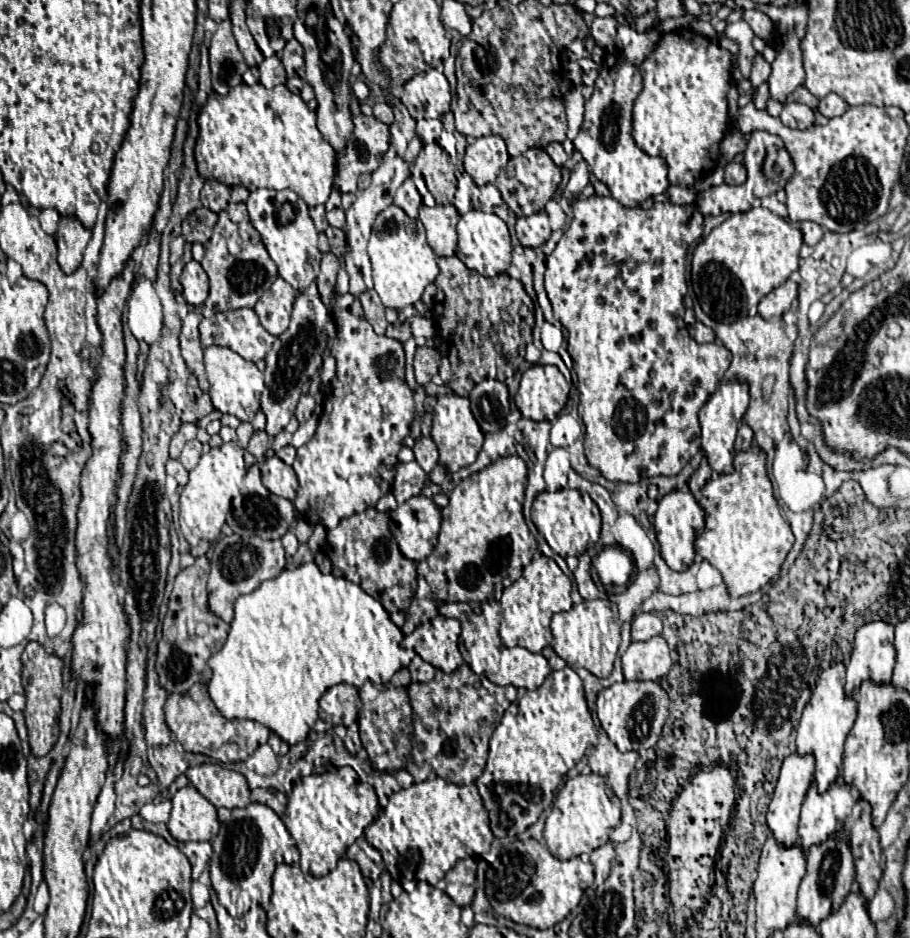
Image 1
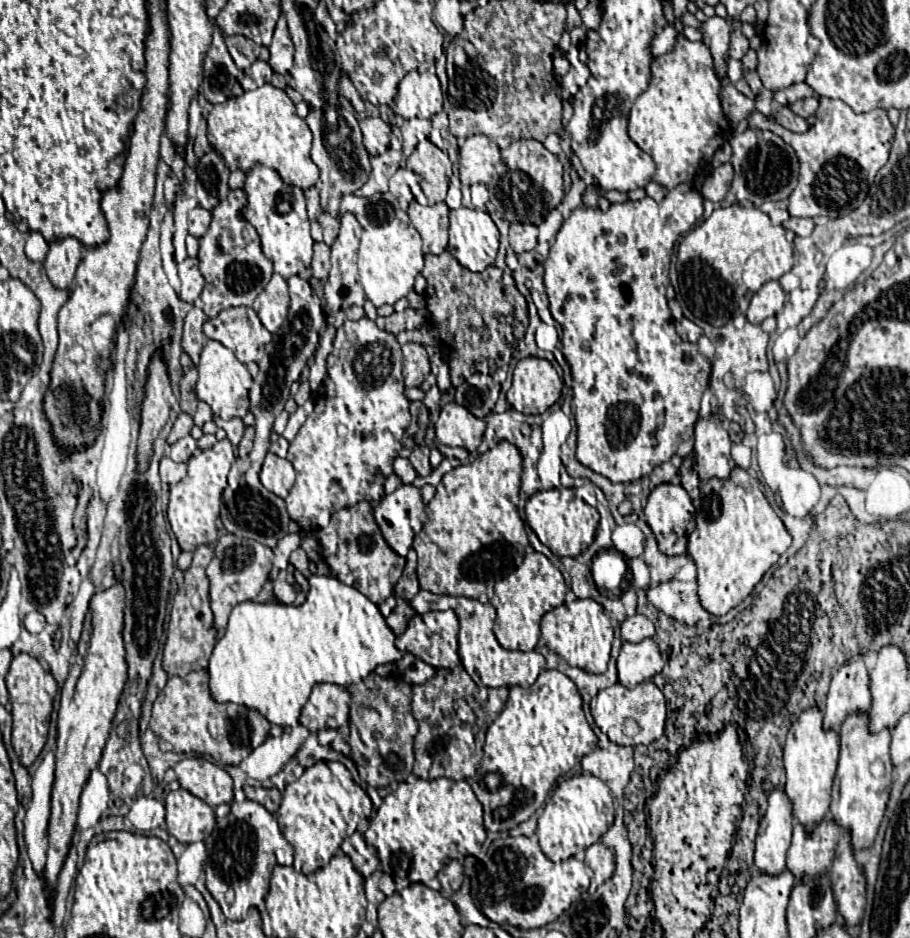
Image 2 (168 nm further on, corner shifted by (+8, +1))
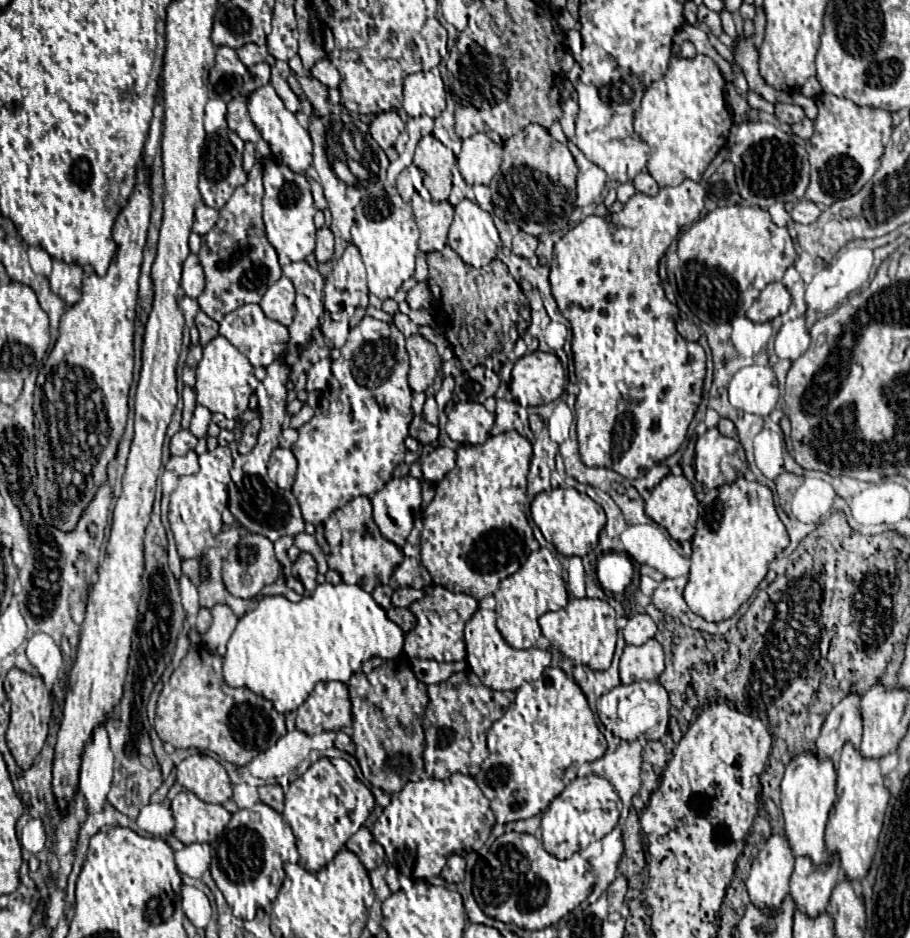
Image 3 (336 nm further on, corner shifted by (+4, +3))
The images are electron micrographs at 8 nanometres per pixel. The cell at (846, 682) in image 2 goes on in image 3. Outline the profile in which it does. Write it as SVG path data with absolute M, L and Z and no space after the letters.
M850 694L828 714L814 748L820 760L834 758L836 752L840 752L848 742L858 748L862 738L862 718L858 704L860 698L856 694Z

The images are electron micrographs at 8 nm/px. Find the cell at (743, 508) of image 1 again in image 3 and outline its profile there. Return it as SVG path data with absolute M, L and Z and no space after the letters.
M744 478L708 490L698 512L684 600L704 620L722 622L732 618L766 578L770 562L788 546L788 532L776 514L772 492Z

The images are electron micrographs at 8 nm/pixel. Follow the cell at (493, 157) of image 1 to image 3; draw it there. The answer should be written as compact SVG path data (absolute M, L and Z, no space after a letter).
M474 134L462 140L458 170L468 184L490 184L502 164L502 146L486 134Z

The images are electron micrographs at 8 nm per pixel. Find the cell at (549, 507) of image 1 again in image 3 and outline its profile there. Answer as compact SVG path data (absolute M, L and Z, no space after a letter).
M552 488L540 492L532 502L532 520L542 530L544 538L556 546L564 556L586 556L598 544L598 534L606 524L606 514L588 494L580 494L574 488Z

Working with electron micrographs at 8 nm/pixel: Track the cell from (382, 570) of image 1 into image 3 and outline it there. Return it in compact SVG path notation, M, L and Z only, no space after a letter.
M366 496L352 498L344 508L331 514L322 526L318 526L316 538L326 554L328 566L338 570L346 584L356 584L366 592L372 592L378 584L388 584L392 572L404 560L402 550L378 532L378 526L372 520L372 504Z

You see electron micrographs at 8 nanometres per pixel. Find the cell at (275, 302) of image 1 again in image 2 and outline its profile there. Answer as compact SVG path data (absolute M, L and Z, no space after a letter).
M274 274L272 280L266 284L266 288L258 294L252 308L262 320L264 328L268 332L276 332L280 324L286 320L288 314L288 284L280 274Z

